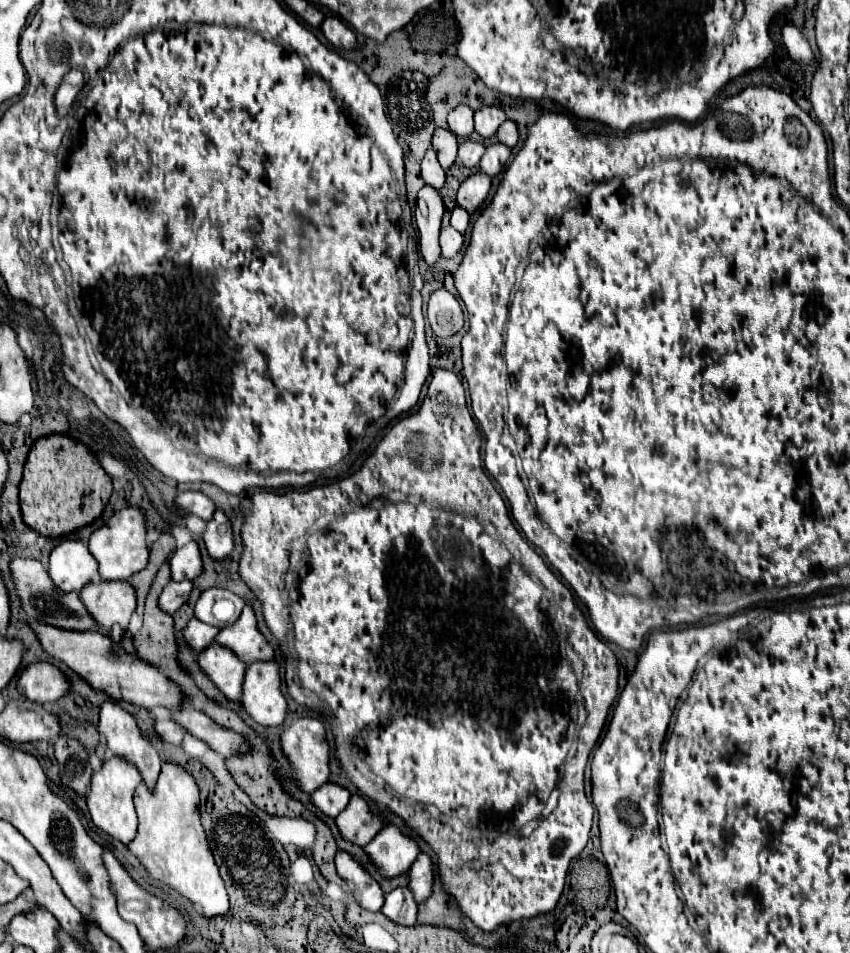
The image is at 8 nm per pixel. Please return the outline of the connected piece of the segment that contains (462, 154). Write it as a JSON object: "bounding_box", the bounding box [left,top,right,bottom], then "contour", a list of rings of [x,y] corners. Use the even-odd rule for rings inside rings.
{"bounding_box":[459,141,485,167],"contour":[[[465,141],[459,145],[459,161],[465,167],[477,167],[483,153],[485,153],[485,147],[479,141]]]}

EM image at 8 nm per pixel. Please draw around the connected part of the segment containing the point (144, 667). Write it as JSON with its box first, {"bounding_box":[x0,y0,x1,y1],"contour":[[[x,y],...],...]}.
{"bounding_box":[27,621,183,709],"contour":[[[27,621],[27,623],[35,631],[47,655],[51,659],[63,661],[71,671],[75,671],[81,679],[85,679],[93,691],[103,691],[109,699],[117,703],[125,701],[143,709],[153,709],[153,707],[173,709],[183,703],[179,687],[175,687],[173,681],[163,677],[163,673],[157,667],[143,663],[141,659],[133,659],[133,663],[129,663],[123,657],[123,651],[119,651],[119,655],[115,655],[113,659],[111,639],[101,635],[99,631],[67,631],[37,621]]]}

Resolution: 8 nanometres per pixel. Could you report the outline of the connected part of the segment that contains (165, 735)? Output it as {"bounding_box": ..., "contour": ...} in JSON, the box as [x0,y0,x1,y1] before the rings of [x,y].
{"bounding_box":[155,719,187,745],"contour":[[[155,719],[155,733],[163,739],[163,741],[167,741],[167,743],[171,743],[171,745],[181,745],[181,741],[183,741],[183,735],[187,733],[183,727],[179,727],[175,721],[171,721],[171,719],[165,719],[165,721],[161,721],[161,719]]]}

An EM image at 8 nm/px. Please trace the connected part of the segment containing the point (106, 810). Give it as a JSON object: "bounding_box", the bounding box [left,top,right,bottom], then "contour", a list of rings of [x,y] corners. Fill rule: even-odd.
{"bounding_box":[87,757,141,845],"contour":[[[111,757],[109,761],[103,763],[103,769],[93,775],[91,791],[87,793],[87,809],[93,825],[99,831],[105,831],[107,835],[119,839],[123,845],[131,843],[131,839],[135,839],[137,835],[137,815],[133,807],[133,795],[139,783],[141,783],[141,775],[139,771],[135,771],[131,763],[119,757]]]}

